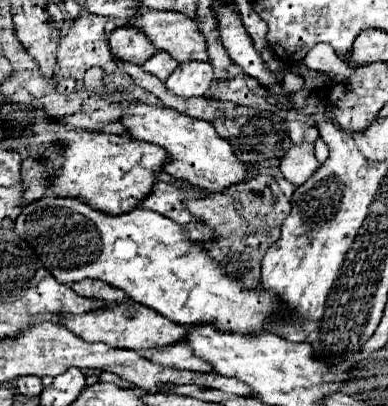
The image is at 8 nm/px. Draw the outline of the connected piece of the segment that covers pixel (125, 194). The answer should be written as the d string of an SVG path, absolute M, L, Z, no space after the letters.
M33 109L31 115L33 119L27 127L29 131L33 131L33 135L27 137L27 151L31 155L41 157L47 147L53 147L53 141L59 141L63 145L65 161L51 185L51 191L57 197L77 197L81 201L87 201L93 209L103 211L107 215L123 215L135 209L141 199L151 193L153 185L157 183L157 173L163 171L163 165L169 163L169 153L157 145L107 133L77 129L65 131L57 123L47 123L45 113L39 109Z

